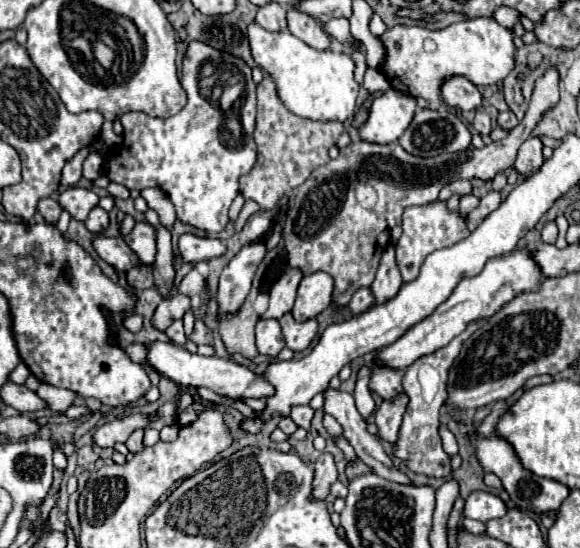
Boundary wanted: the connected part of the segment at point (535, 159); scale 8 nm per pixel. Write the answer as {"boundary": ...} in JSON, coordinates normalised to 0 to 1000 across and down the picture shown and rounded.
{"boundary":[[[910,252],[893,274],[893,292],[886,299],[886,310],[900,321],[914,321],[917,314],[924,314],[924,307],[931,307],[931,299],[938,299],[934,259],[931,252]]]}

